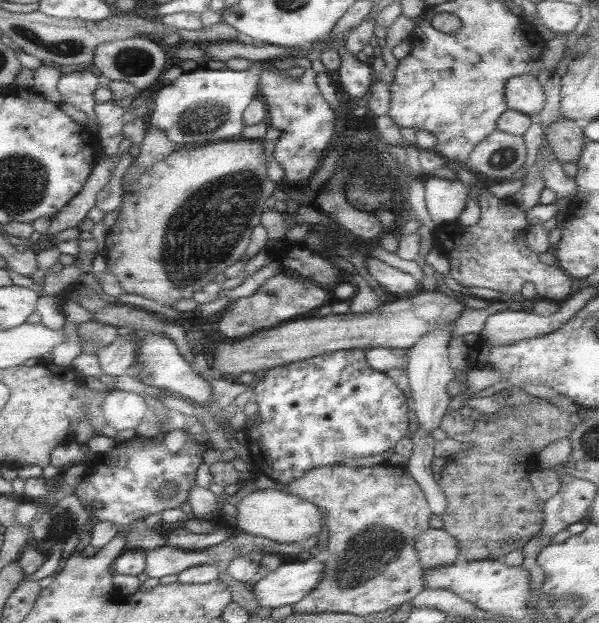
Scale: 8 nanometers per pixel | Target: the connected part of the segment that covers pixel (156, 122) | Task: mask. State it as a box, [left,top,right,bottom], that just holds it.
[148,63,274,147]

